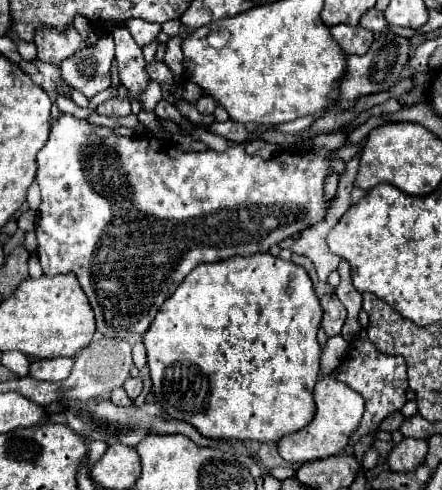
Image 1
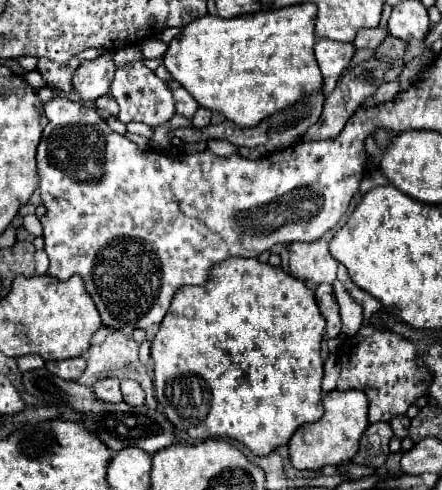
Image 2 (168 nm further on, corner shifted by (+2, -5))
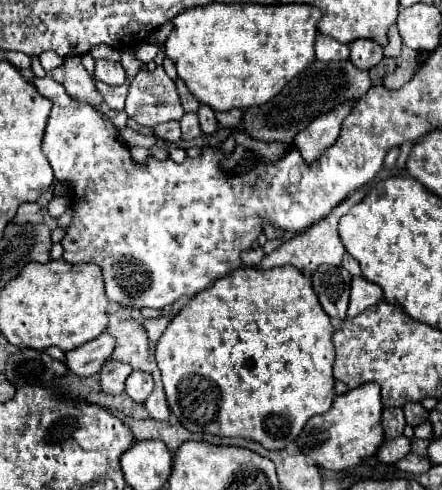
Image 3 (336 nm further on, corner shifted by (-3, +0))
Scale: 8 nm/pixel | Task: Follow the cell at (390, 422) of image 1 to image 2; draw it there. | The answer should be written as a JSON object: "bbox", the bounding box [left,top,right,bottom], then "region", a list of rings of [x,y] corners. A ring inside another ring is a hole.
{"bbox":[391,414,409,438],"region":[[[405,414],[403,416],[395,416],[391,420],[391,428],[393,428],[397,438],[405,438],[407,436],[407,428],[409,428],[409,416],[405,416]]]}

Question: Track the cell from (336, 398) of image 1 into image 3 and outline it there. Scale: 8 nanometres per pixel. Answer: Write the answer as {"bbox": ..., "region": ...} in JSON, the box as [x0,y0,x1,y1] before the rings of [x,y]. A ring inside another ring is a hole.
{"bbox":[296,383,382,471],"region":[[[376,383],[360,385],[344,395],[336,395],[332,409],[326,415],[312,417],[302,433],[298,435],[296,443],[300,451],[310,457],[318,467],[328,471],[346,471],[358,465],[364,457],[370,457],[378,451],[382,443],[382,401],[380,401],[380,387]]]}

